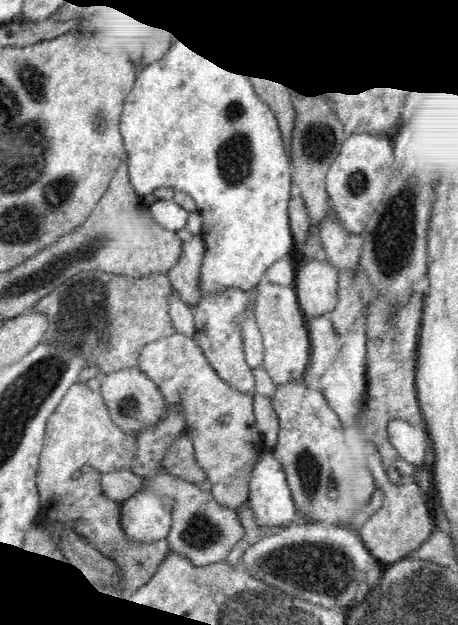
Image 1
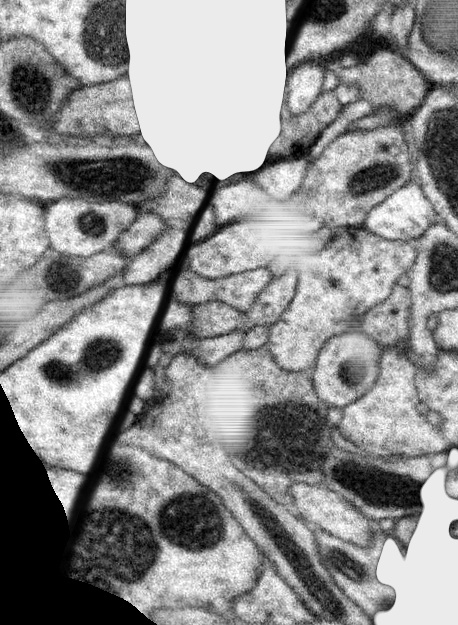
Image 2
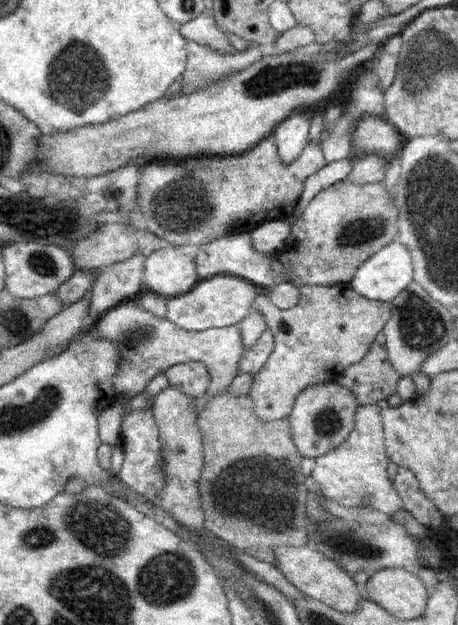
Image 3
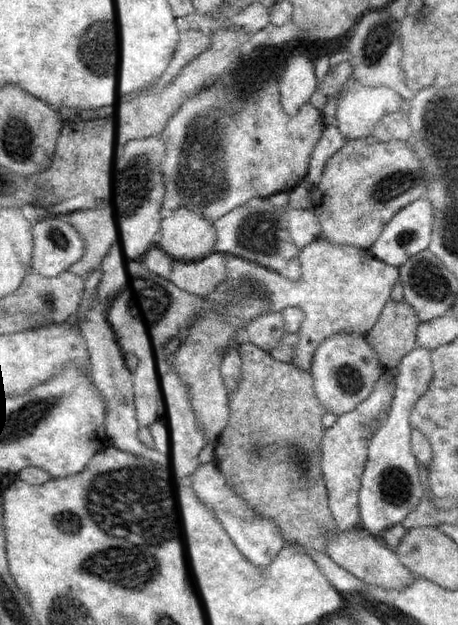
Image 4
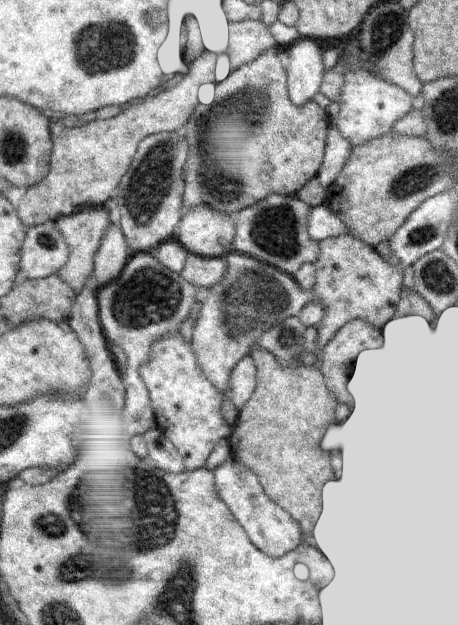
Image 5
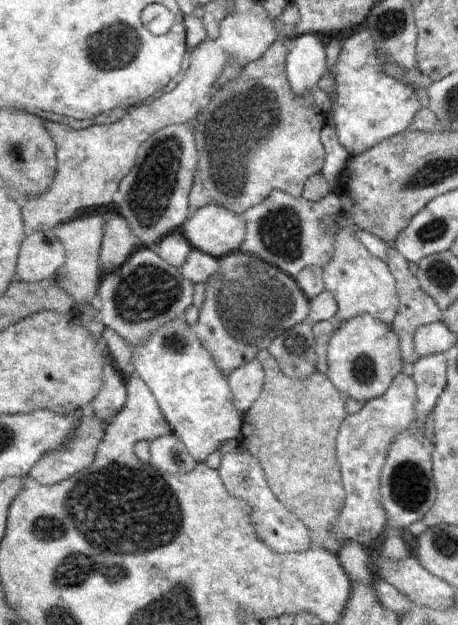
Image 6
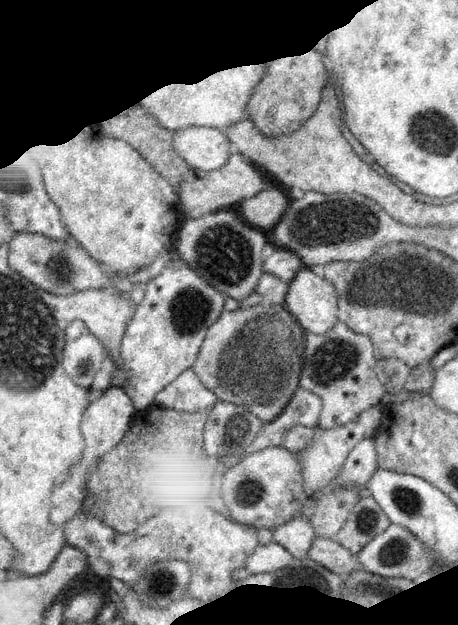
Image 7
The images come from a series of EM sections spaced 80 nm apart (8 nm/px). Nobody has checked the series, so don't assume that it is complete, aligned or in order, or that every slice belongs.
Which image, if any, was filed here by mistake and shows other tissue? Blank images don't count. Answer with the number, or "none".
none

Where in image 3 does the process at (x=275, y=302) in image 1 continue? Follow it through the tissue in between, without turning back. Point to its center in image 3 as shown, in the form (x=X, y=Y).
(x=222, y=301)

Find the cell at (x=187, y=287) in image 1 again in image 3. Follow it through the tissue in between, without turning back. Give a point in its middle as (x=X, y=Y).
(x=147, y=346)

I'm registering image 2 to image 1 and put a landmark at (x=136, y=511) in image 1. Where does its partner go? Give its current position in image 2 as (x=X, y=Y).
(x=448, y=344)

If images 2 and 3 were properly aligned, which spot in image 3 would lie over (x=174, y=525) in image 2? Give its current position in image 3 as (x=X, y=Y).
(x=152, y=582)

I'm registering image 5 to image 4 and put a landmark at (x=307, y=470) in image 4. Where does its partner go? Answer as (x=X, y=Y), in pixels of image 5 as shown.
(x=314, y=469)

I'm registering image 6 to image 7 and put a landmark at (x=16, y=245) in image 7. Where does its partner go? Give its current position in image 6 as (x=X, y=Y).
(x=45, y=471)

